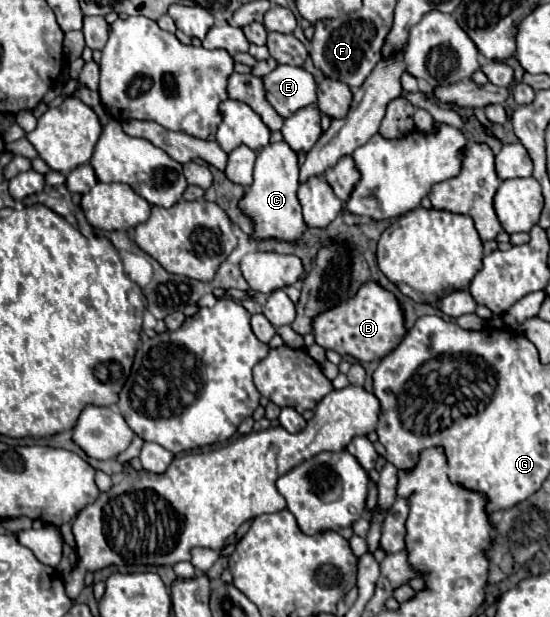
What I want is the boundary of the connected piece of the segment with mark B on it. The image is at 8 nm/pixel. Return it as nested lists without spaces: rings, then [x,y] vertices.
[[[375,281],[363,283],[355,297],[349,297],[339,305],[319,313],[319,317],[315,317],[315,321],[311,323],[317,345],[321,345],[323,349],[333,349],[341,357],[353,357],[359,363],[379,361],[387,357],[401,345],[407,333],[405,313],[399,299]]]

